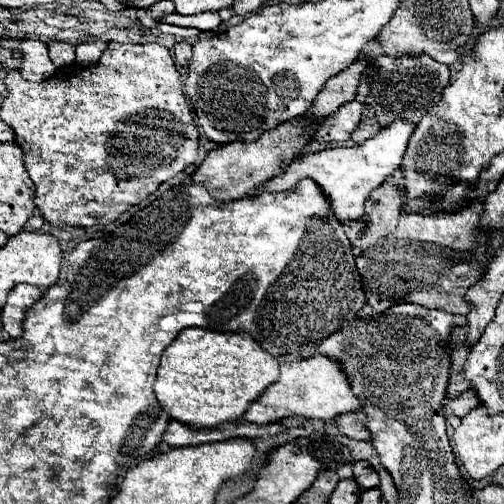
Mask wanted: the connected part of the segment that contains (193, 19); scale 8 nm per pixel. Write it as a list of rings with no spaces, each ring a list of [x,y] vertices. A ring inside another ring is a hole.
[[[174,12],[174,14],[166,16],[164,22],[176,24],[176,26],[192,26],[192,28],[198,28],[202,32],[216,30],[222,24],[218,12],[204,12],[204,14],[196,14],[196,16],[182,16],[182,14]]]

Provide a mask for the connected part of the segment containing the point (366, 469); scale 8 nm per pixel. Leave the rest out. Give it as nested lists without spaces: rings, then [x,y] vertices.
[[[354,462],[354,464],[352,464],[352,472],[354,472],[352,478],[354,478],[354,480],[358,482],[358,486],[362,486],[364,490],[378,486],[378,474],[374,472],[374,468],[370,468],[370,464],[366,464],[366,462]]]

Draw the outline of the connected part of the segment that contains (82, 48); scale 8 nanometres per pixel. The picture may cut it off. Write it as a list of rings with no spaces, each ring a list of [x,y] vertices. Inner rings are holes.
[[[92,40],[92,42],[82,42],[76,46],[76,62],[80,66],[90,66],[90,64],[96,64],[100,54],[104,52],[106,48],[106,42],[102,40]]]

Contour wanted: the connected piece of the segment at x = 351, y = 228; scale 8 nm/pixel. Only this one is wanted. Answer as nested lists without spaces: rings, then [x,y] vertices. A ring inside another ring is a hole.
[[[386,180],[382,186],[378,186],[366,202],[364,216],[354,224],[344,226],[350,242],[358,248],[368,248],[390,236],[398,226],[402,200],[400,184]]]

